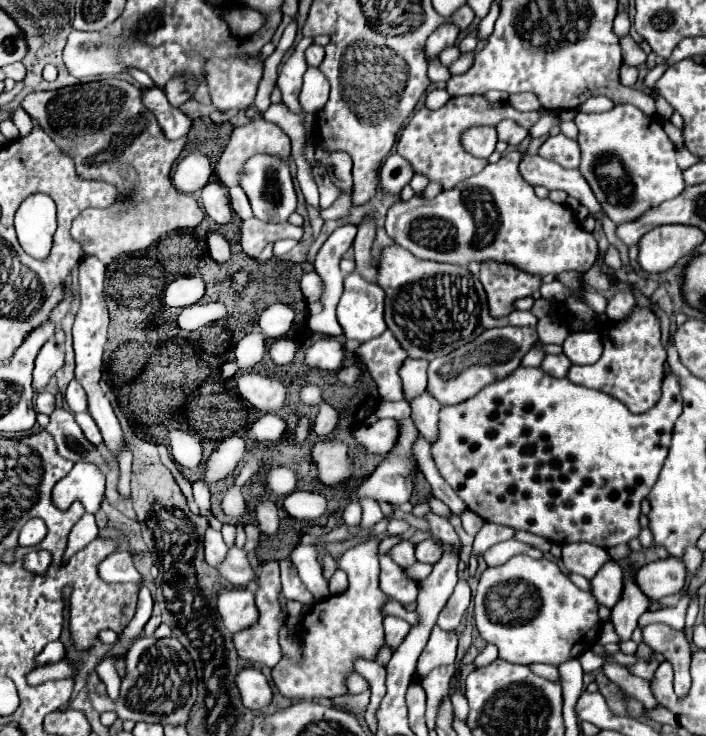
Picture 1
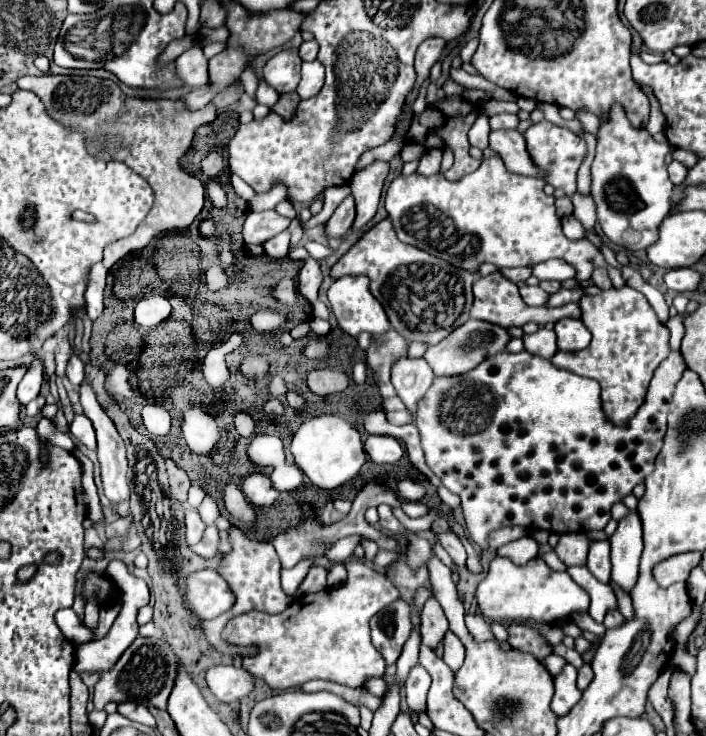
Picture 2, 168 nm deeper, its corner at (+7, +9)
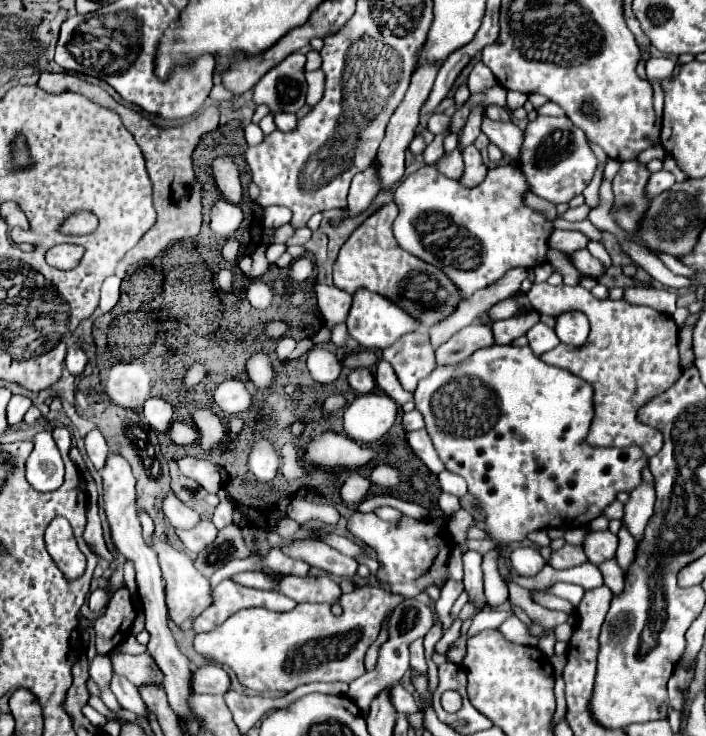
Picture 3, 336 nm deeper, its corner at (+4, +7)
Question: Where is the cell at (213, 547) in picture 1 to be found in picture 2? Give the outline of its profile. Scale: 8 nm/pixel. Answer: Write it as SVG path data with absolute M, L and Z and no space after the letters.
M187 509L185 511L185 537L189 545L195 545L201 541L203 531L205 531L205 523L201 519L201 515L195 509Z

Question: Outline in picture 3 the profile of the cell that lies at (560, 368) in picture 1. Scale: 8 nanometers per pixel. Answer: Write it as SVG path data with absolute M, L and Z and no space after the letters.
M536 323L536 325L526 333L526 337L528 337L528 341L530 341L530 349L532 349L536 355L546 353L546 351L554 349L554 347L560 343L560 339L556 337L556 333L554 333L548 325L544 325L544 323Z

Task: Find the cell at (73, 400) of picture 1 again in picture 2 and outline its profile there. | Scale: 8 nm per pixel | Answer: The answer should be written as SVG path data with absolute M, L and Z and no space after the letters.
M73 353L71 357L69 357L69 361L67 361L67 377L69 377L69 381L73 383L73 385L81 385L81 381L83 381L83 377L85 377L85 365L83 365L83 361Z

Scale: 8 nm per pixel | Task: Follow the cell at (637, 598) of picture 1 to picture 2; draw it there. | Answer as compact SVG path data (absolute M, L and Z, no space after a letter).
M631 511L619 521L617 531L613 533L611 541L611 579L623 587L625 591L631 591L637 583L639 575L639 557L643 551L643 539L641 539L641 517L637 511Z

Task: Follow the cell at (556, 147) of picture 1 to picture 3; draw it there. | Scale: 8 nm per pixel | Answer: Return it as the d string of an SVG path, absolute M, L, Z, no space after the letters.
M540 115L536 121L530 121L524 131L524 143L520 151L522 171L532 185L532 191L558 205L568 203L574 195L582 193L598 165L596 155L590 151L586 143L586 135L582 129L576 129L568 117L544 117Z

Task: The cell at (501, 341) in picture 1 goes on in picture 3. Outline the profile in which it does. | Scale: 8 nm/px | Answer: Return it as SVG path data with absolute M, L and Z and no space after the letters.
M472 323L454 333L444 345L436 349L438 365L456 365L466 361L474 351L494 345L494 335L488 325Z

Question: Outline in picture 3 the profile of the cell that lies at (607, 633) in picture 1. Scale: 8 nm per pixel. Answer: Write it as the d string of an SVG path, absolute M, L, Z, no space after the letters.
M612 559L606 567L600 567L600 571L604 575L604 585L612 591L612 595L620 595L624 589L624 575L620 573L616 559Z

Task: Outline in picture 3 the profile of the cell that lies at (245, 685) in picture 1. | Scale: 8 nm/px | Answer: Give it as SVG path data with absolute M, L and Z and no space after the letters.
M208 665L196 669L192 677L194 693L208 693L208 695L226 695L230 687L230 677L220 665Z

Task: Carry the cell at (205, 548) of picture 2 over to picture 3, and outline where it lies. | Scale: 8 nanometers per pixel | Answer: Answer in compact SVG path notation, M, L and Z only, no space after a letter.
M202 521L196 529L190 529L190 531L176 529L176 533L182 539L182 543L186 545L186 549L190 549L192 553L200 553L210 543L214 543L214 539L218 535L218 529L216 529L216 525L212 521Z

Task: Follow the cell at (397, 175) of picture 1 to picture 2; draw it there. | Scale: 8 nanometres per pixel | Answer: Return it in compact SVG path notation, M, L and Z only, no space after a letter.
M407 143L401 151L401 159L413 161L413 159L419 159L423 153L425 153L425 147L417 147L417 143Z

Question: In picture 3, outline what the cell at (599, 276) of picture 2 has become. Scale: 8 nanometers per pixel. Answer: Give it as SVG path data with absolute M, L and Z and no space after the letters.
M580 249L580 251L574 251L572 253L572 263L574 267L584 273L584 275L590 275L594 279L600 279L604 273L606 273L606 267L604 263L600 263L596 257L592 257L588 253L588 249Z

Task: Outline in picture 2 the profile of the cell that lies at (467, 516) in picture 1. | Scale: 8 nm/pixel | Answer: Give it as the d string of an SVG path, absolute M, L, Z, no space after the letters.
M439 485L439 497L441 497L441 501L449 507L449 509L455 509L455 507L459 507L459 495L455 495L455 493L451 493L447 487L443 487L443 485Z

